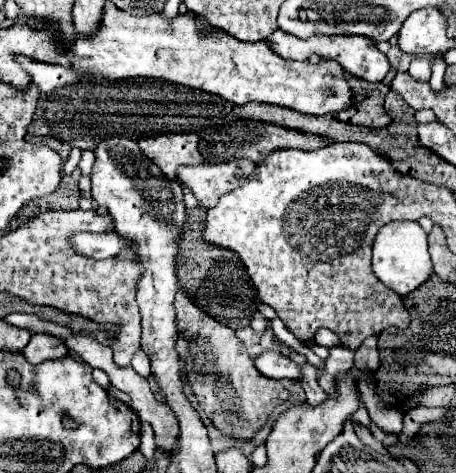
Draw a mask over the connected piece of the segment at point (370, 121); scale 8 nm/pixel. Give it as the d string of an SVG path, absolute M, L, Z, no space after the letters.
M349 76L347 82L355 94L355 104L353 108L347 108L347 112L339 112L337 120L365 128L385 128L387 124L391 124L391 116L383 108L389 86L369 84L353 76Z

